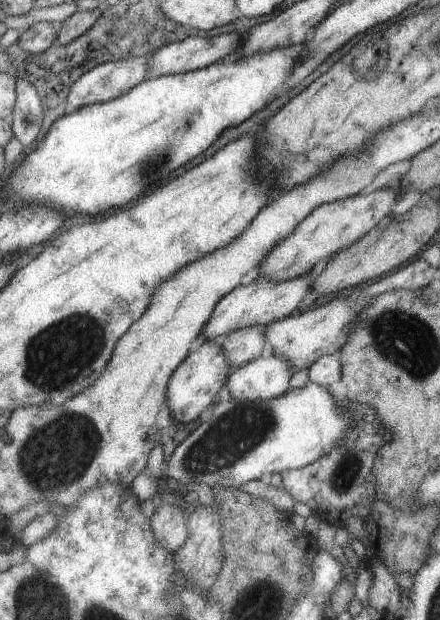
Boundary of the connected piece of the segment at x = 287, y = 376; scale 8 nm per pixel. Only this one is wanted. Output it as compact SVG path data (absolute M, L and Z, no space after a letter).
M269 351L231 374L230 392L240 401L271 400L291 390L293 375L292 364Z

